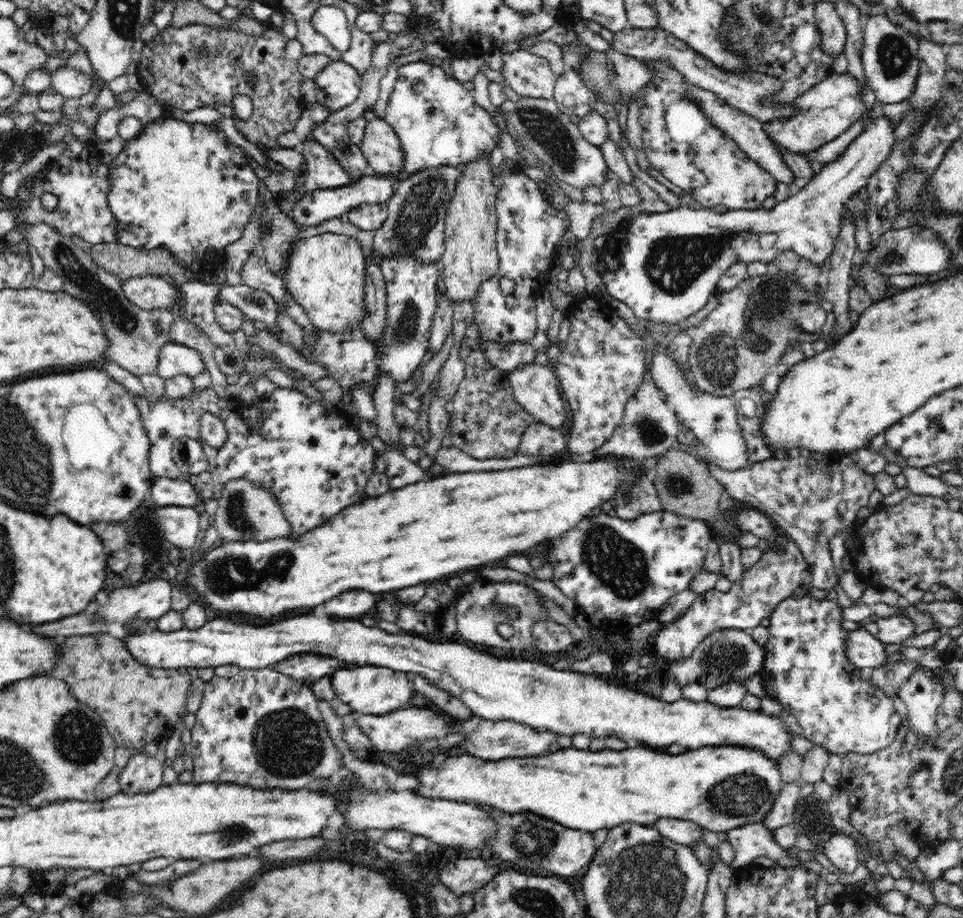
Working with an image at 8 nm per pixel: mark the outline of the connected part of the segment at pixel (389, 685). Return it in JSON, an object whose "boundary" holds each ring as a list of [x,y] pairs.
{"boundary":[[[345,665],[336,669],[331,675],[332,687],[335,695],[349,704],[356,714],[380,716],[404,709],[412,700],[413,685],[409,674],[393,671],[391,668],[370,665]]]}

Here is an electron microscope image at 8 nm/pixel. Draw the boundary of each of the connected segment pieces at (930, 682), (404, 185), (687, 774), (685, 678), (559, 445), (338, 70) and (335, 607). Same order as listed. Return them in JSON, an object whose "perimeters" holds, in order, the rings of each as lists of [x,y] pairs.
{"perimeters":[[[[920,665],[910,678],[902,681],[899,697],[908,710],[908,722],[913,730],[928,737],[939,739],[941,729],[937,724],[937,713],[943,701],[943,686],[931,678],[933,669]]],[[[452,165],[443,169],[428,167],[409,174],[405,179],[398,182],[392,196],[388,199],[386,220],[369,235],[369,240],[373,242],[375,250],[384,257],[400,255],[406,256],[406,258],[420,259],[422,262],[439,263],[445,249],[445,218],[454,192],[456,192],[456,184],[464,176],[462,169],[463,166],[455,167]]],[[[630,744],[626,749],[622,750],[598,749],[596,752],[589,748],[580,750],[571,746],[561,747],[555,751],[548,751],[548,754],[543,754],[544,756],[482,760],[482,758],[476,758],[476,756],[470,755],[470,753],[460,753],[458,756],[446,753],[446,760],[443,762],[434,764],[433,761],[430,761],[418,767],[416,772],[411,772],[412,776],[416,778],[416,786],[414,786],[413,792],[420,798],[429,798],[430,800],[450,800],[452,802],[471,804],[478,807],[490,806],[490,808],[496,808],[496,810],[500,810],[500,812],[504,812],[504,814],[512,814],[512,816],[514,816],[514,814],[534,815],[540,819],[560,825],[564,827],[564,829],[590,834],[594,834],[600,830],[606,830],[608,832],[612,828],[627,823],[653,827],[663,819],[684,820],[696,824],[702,829],[706,829],[712,833],[726,833],[748,824],[761,823],[762,820],[764,820],[764,816],[772,810],[772,804],[774,804],[774,800],[776,800],[776,796],[779,795],[784,784],[776,762],[772,762],[767,756],[764,756],[763,752],[744,747],[700,747],[696,750],[687,750],[683,753],[672,754],[665,750],[645,746],[644,744]]],[[[726,628],[716,630],[714,634],[704,638],[694,648],[690,658],[674,661],[669,668],[669,675],[680,688],[698,680],[703,681],[704,686],[710,690],[731,680],[744,683],[750,674],[762,670],[764,657],[764,649],[754,642],[748,631]]],[[[534,423],[530,428],[526,428],[518,454],[542,454],[551,456],[555,452],[560,452],[567,448],[567,435],[560,427],[552,427],[544,423]]],[[[330,62],[314,81],[317,102],[334,112],[350,106],[358,98],[362,75],[345,62]]],[[[348,590],[338,598],[326,602],[326,613],[333,618],[358,618],[369,613],[376,604],[376,596],[366,590]]]]}

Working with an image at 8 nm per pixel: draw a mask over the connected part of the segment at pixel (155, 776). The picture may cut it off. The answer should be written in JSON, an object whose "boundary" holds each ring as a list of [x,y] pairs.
{"boundary":[[[135,751],[126,765],[117,772],[120,793],[140,794],[156,790],[162,785],[165,765],[154,756]]]}

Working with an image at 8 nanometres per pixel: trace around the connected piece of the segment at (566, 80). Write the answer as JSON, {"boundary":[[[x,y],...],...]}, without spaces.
{"boundary":[[[569,68],[557,77],[554,100],[560,112],[581,119],[591,112],[592,94],[580,74]]]}

